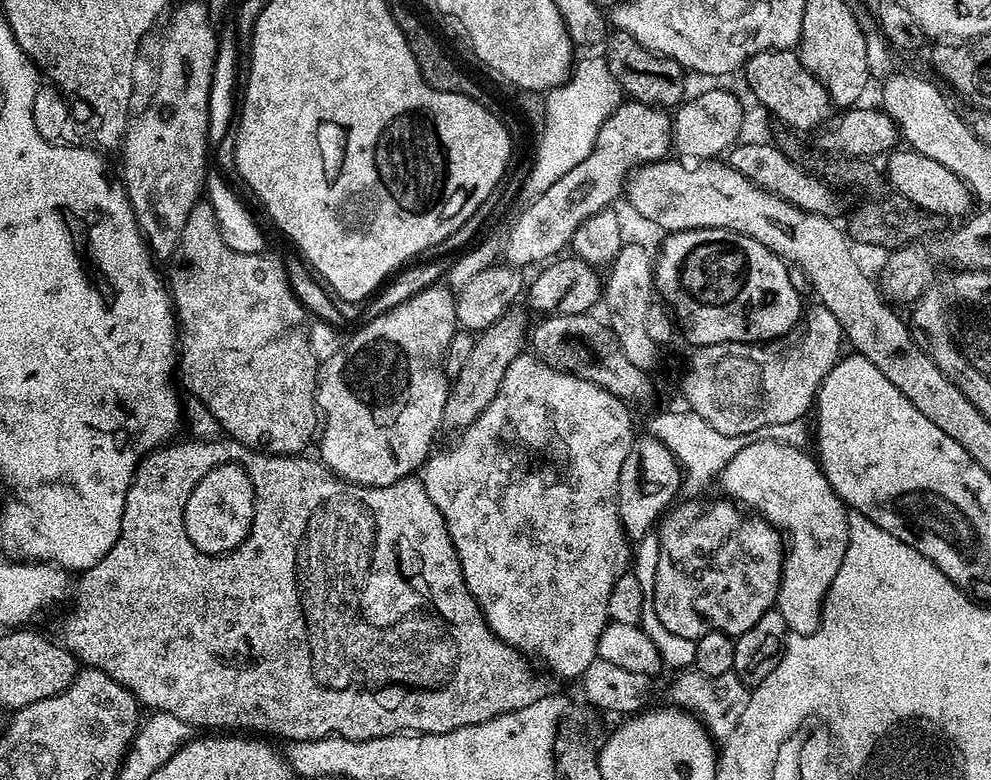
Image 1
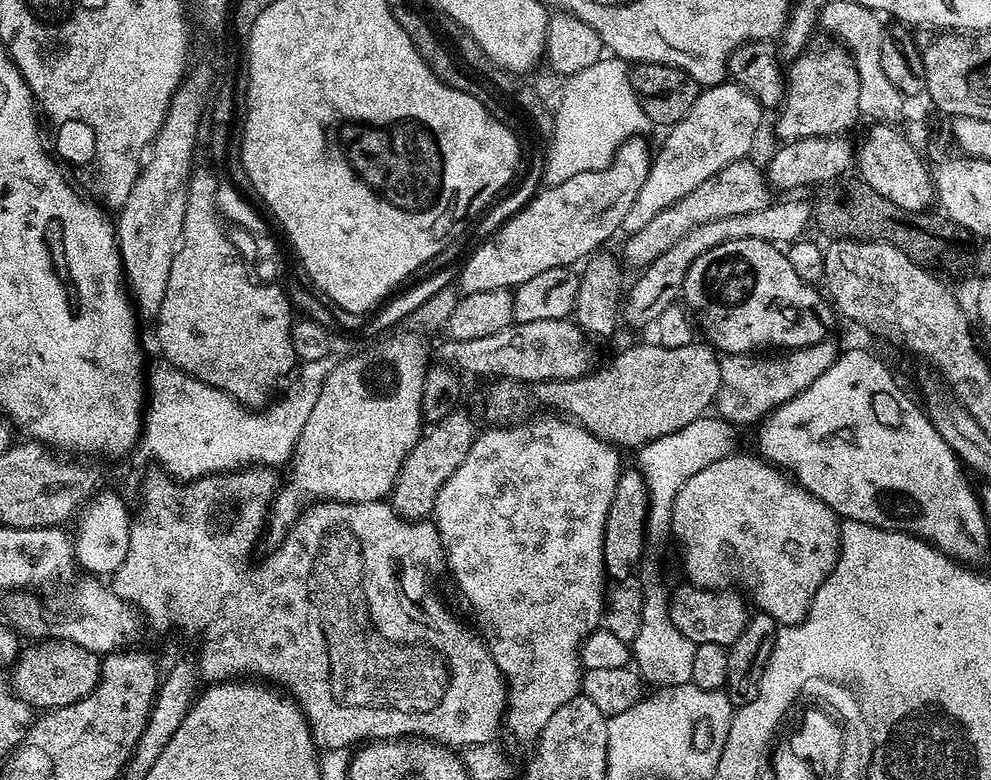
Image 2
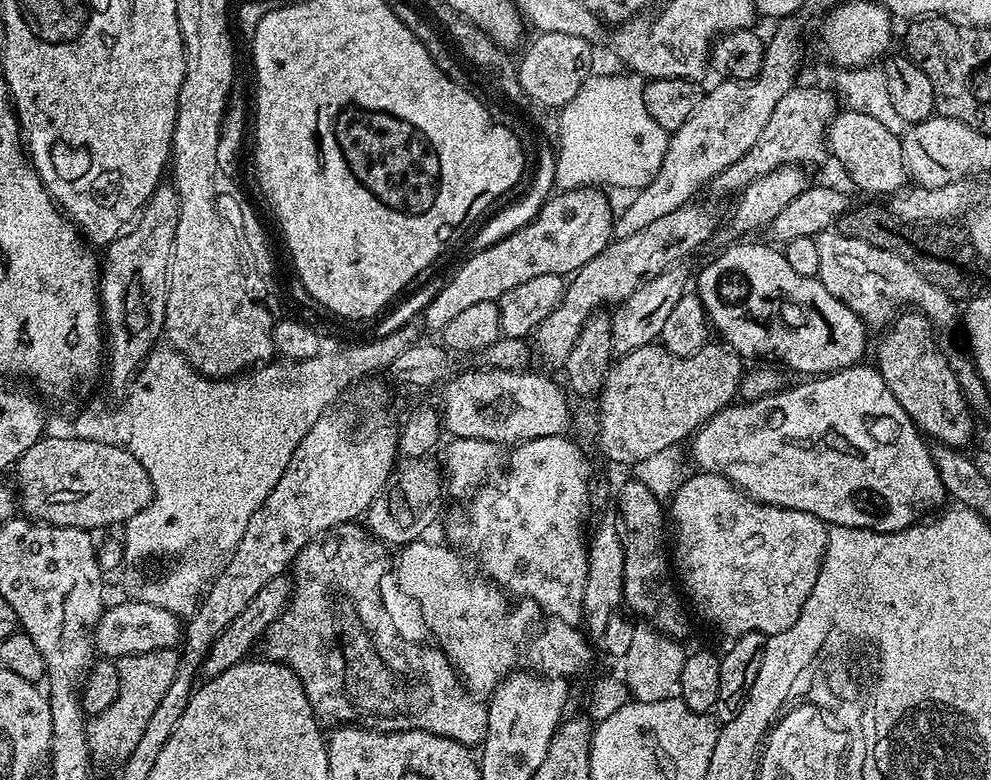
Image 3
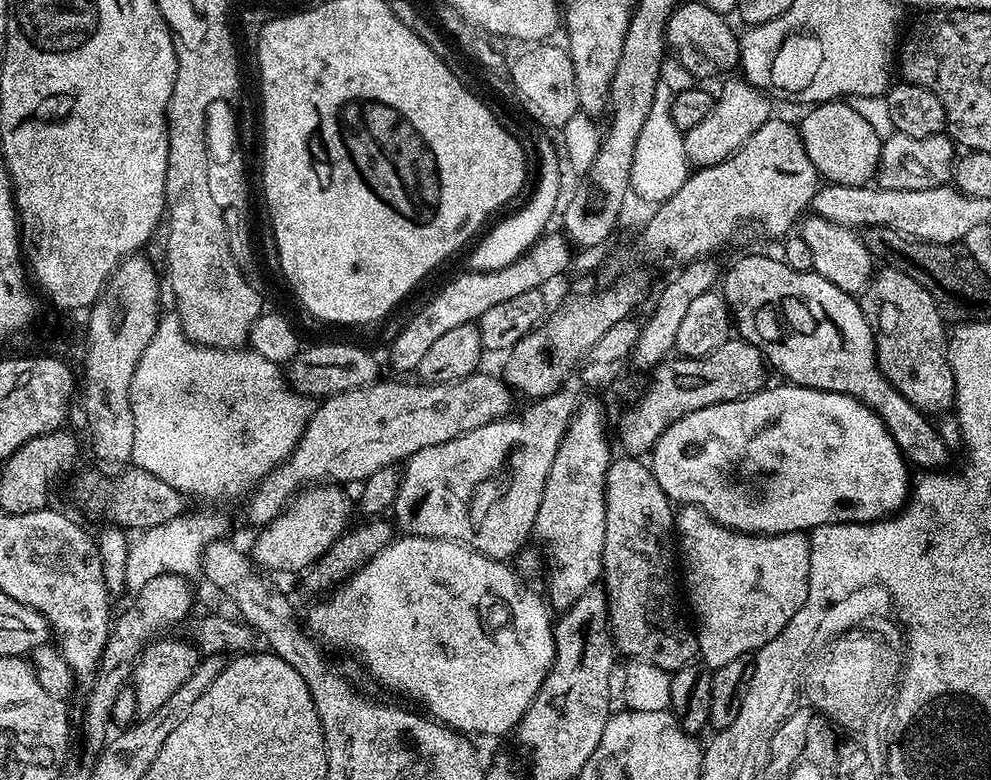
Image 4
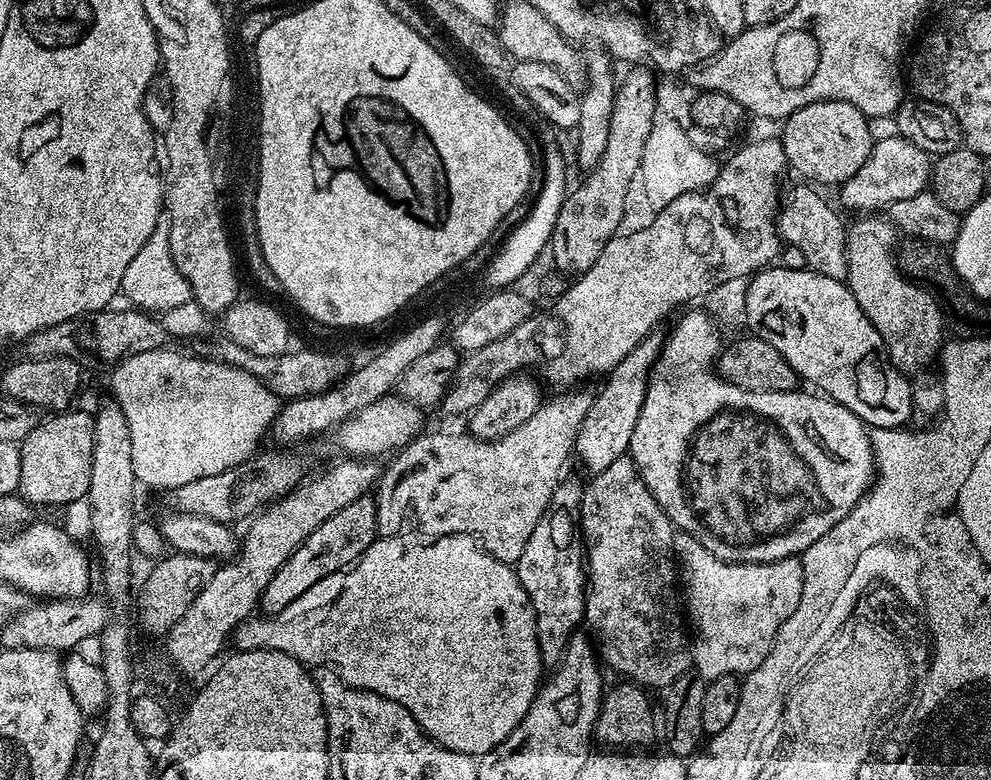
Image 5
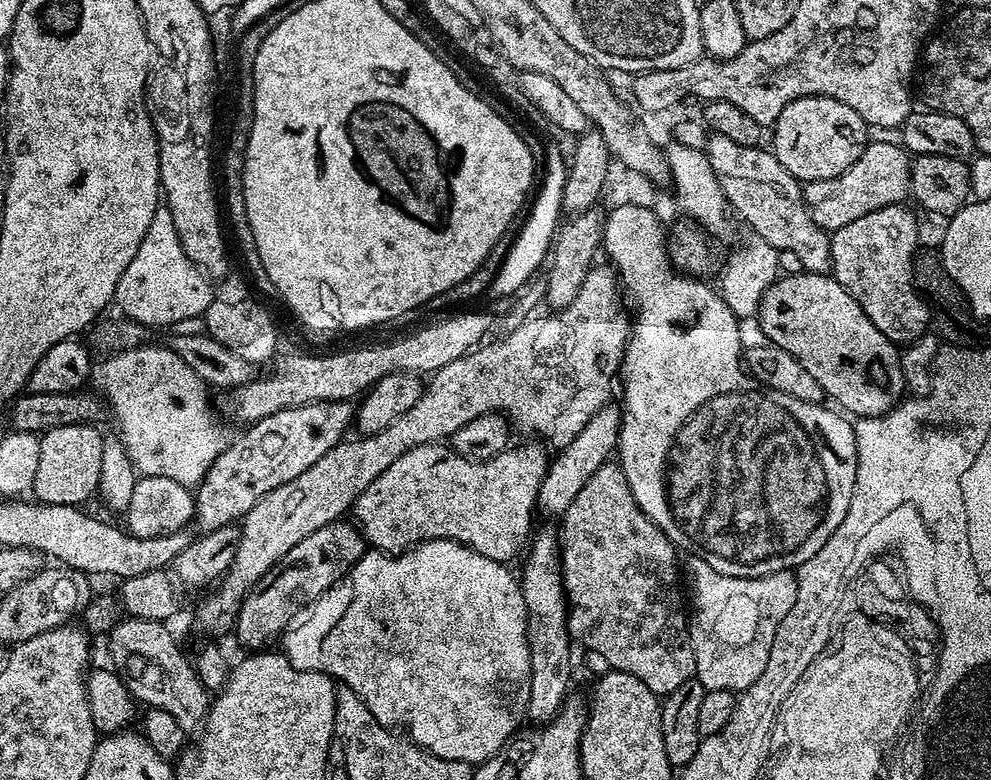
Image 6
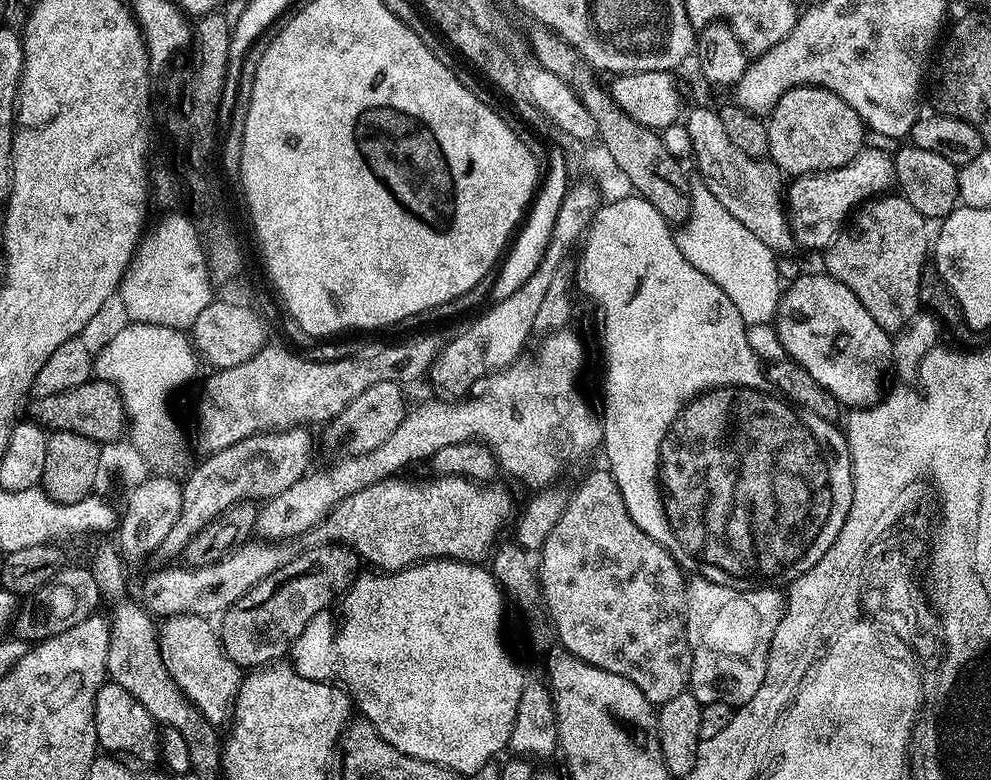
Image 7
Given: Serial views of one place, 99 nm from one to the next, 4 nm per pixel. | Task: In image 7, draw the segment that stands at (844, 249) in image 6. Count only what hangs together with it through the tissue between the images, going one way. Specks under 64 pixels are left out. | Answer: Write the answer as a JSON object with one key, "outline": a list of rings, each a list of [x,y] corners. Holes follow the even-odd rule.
{"outline":[[[881,194],[863,204],[853,211],[852,215],[844,221],[832,243],[823,253],[827,275],[833,276],[862,306],[866,306],[870,318],[878,322],[885,332],[897,333],[917,315],[916,308],[920,303],[920,278],[926,271],[924,259],[930,256],[930,232],[928,236],[929,221],[906,198],[899,194]]]}

